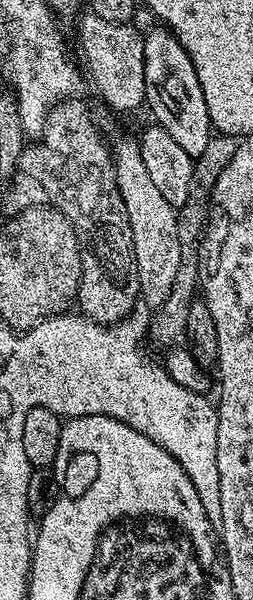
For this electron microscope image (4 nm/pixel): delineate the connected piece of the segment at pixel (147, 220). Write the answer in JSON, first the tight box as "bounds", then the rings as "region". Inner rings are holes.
{"bounds":[111,139,178,310],"region":[[[135,139],[111,141],[112,165],[116,171],[118,194],[122,198],[122,206],[126,210],[126,218],[130,226],[132,239],[132,260],[136,264],[139,299],[149,304],[149,309],[155,310],[161,306],[170,286],[173,285],[174,274],[178,267],[177,223],[176,209],[158,194],[146,166],[142,163],[142,150]]]}

